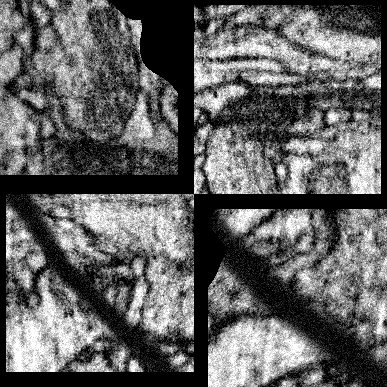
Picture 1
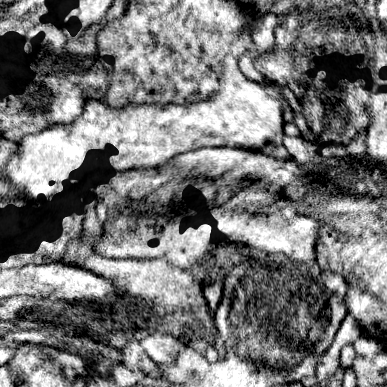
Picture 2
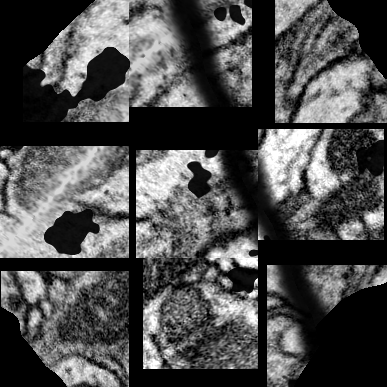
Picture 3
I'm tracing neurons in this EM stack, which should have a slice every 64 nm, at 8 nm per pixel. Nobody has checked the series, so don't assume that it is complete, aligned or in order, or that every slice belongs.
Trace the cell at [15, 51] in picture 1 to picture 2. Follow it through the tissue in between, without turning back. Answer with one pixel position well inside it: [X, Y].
[244, 120]

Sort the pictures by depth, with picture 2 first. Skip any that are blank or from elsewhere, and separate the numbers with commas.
2, 3, 1

